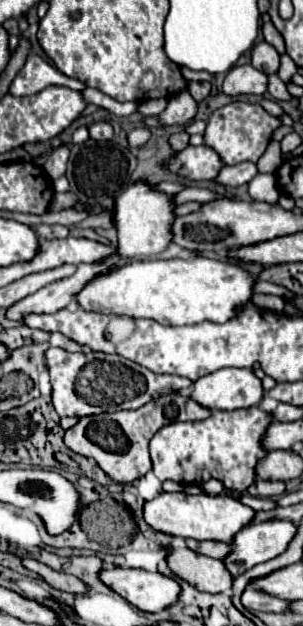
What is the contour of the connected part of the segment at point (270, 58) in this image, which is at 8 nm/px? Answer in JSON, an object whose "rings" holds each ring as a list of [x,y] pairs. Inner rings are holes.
{"rings":[[[261,41],[253,47],[251,59],[253,59],[253,67],[263,71],[265,75],[271,75],[271,73],[279,71],[279,53],[267,41]]]}

